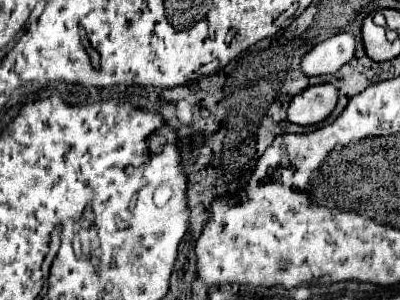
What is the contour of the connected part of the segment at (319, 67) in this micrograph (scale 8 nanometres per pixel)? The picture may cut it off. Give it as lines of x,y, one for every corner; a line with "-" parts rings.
351,33
333,35
313,45
301,57
301,71
305,75
329,75
345,65
355,53
355,37

